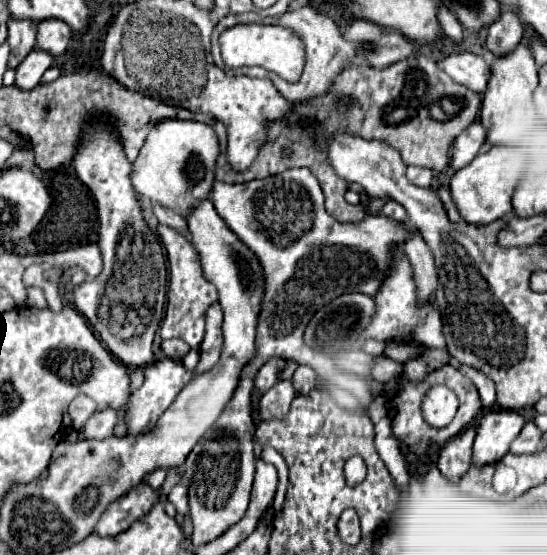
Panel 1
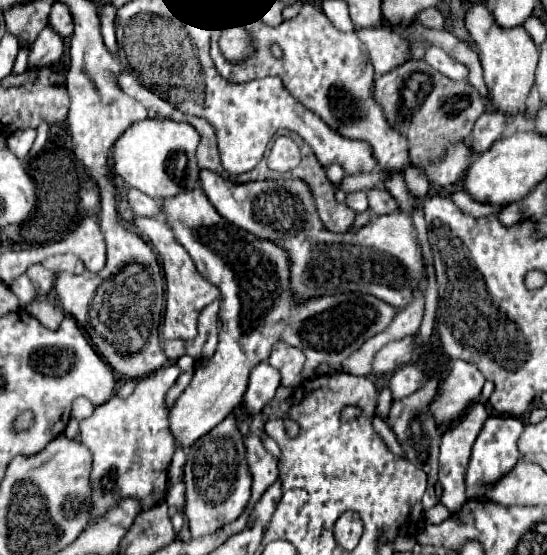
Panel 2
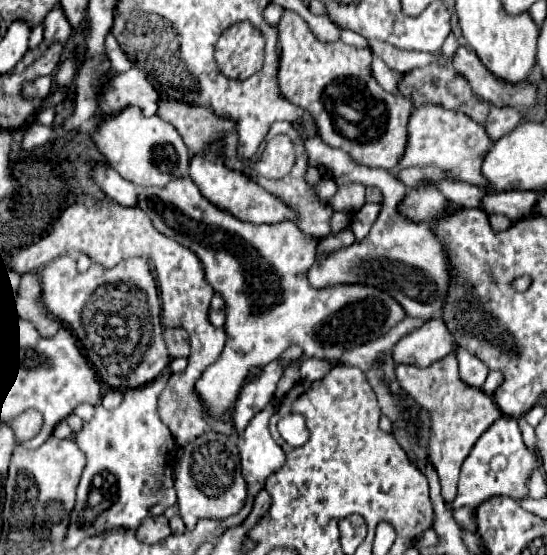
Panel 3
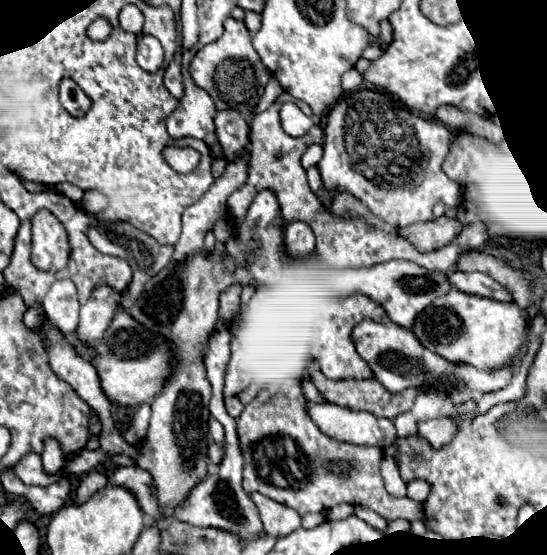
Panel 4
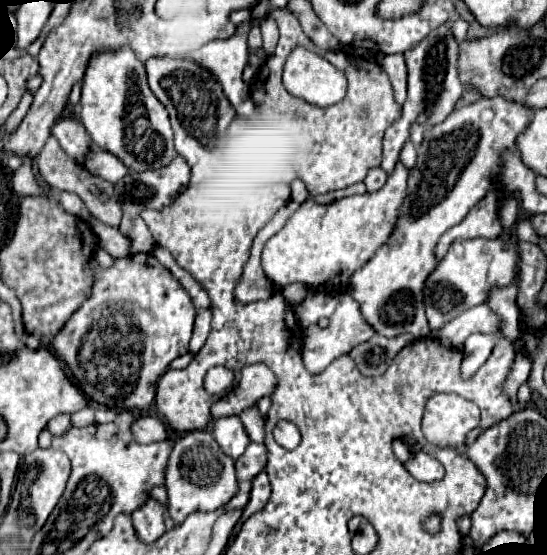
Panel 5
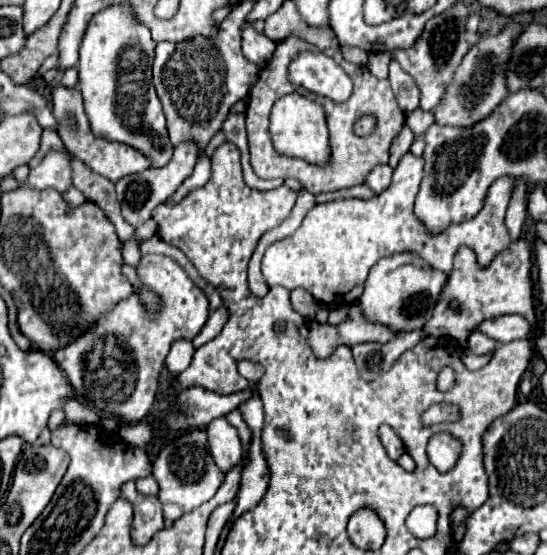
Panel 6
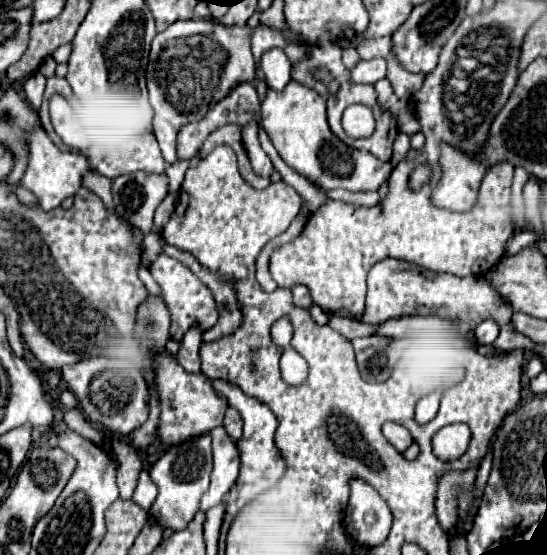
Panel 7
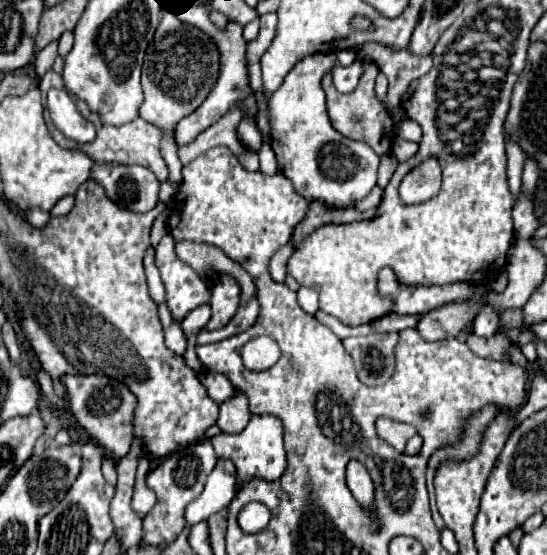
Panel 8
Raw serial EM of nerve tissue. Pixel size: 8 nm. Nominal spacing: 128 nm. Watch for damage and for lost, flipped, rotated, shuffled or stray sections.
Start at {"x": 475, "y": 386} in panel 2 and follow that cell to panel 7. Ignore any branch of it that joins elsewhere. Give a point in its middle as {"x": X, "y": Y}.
{"x": 488, "y": 331}

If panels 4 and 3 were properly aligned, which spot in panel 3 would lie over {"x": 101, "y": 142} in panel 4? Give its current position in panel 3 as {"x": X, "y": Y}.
{"x": 354, "y": 482}

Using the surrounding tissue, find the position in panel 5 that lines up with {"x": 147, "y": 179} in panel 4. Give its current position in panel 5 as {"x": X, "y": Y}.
{"x": 333, "y": 426}

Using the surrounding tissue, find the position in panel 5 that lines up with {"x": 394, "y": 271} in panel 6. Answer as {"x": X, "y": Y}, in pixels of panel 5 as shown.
{"x": 394, "y": 269}

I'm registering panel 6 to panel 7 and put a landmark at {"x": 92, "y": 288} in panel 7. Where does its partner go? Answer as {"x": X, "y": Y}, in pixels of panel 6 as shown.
{"x": 92, "y": 285}

